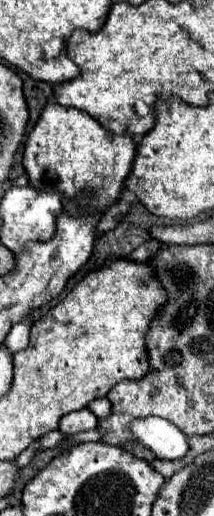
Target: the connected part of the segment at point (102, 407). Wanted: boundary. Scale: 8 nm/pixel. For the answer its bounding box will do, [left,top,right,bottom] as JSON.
[89,399,111,419]

